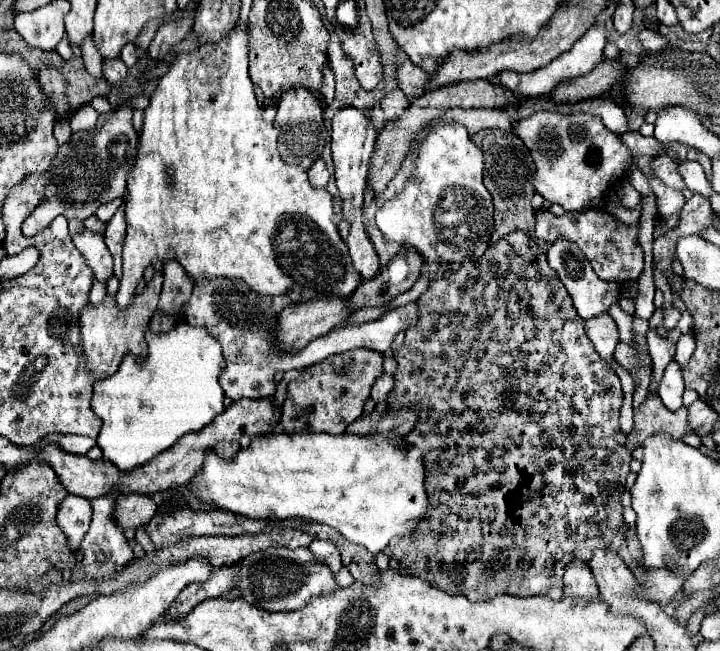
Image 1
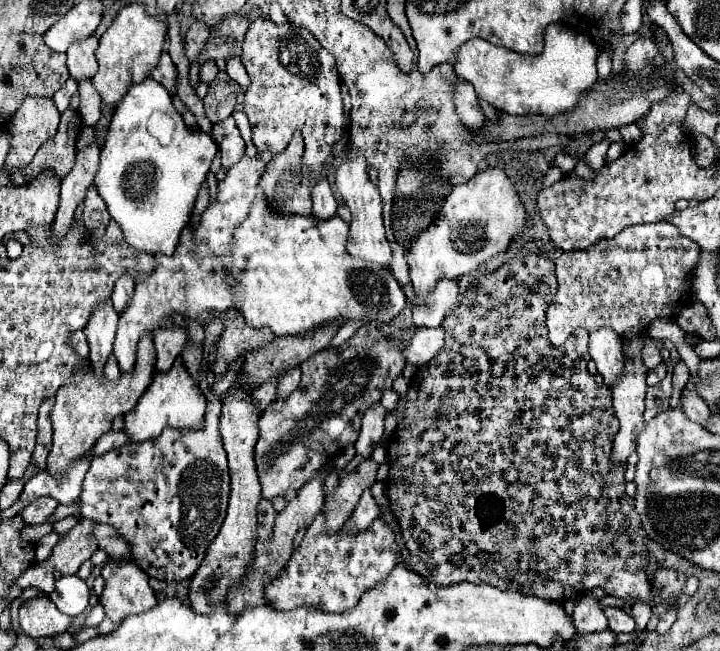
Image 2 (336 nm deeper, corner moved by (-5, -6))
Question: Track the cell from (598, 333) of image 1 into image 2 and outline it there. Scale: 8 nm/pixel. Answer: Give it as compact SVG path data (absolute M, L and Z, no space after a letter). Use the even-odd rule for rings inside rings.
M633 335L633 339L625 341L625 351L633 355L631 361L627 361L625 365L625 373L623 377L613 385L611 393L613 393L613 411L619 419L619 433L613 439L613 449L611 449L611 463L619 463L625 465L627 457L635 451L635 443L637 443L637 435L641 433L643 423L643 411L645 411L645 391L647 391L647 383L645 383L645 375L647 375L647 367L641 361L641 349L643 349L643 337L641 335Z

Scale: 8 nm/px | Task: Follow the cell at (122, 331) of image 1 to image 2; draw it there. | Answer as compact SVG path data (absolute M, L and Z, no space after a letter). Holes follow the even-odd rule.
M145 335L139 345L137 345L137 363L133 373L121 375L121 379L113 385L107 387L107 379L97 379L93 371L89 369L85 375L77 375L77 383L61 387L57 391L57 403L51 411L51 421L53 421L53 447L47 459L47 471L53 477L63 477L67 467L83 457L91 457L91 449L97 443L97 439L111 431L111 423L117 415L125 415L133 411L137 405L139 397L147 391L151 379L155 373L155 347L153 347L153 337Z

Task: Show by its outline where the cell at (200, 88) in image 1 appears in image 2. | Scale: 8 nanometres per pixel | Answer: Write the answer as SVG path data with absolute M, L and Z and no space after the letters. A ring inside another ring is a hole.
M243 157L237 165L233 165L227 177L219 183L217 201L205 209L197 229L193 231L189 225L183 231L175 253L171 257L155 255L157 269L153 275L147 275L135 283L135 295L127 311L119 317L115 337L113 355L121 373L133 371L135 347L145 331L157 331L161 327L161 317L171 317L173 313L193 321L209 323L209 319L217 313L239 309L253 329L269 327L277 337L305 335L325 325L343 325L357 319L389 323L401 313L407 299L391 271L377 263L353 259L347 253L349 223L337 215L329 221L303 215L273 215L269 207L265 207L265 195L261 195L261 189L257 187L263 171L265 163L261 159Z

